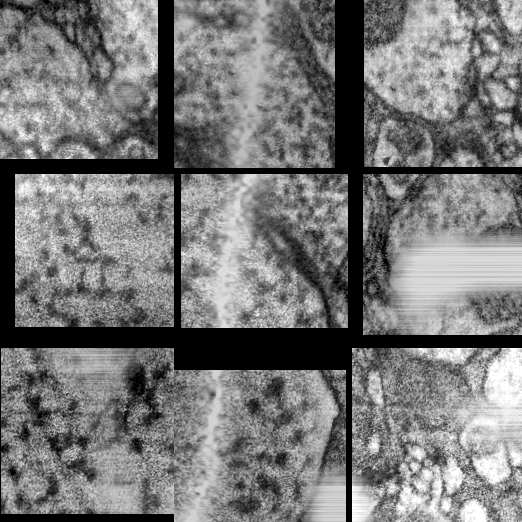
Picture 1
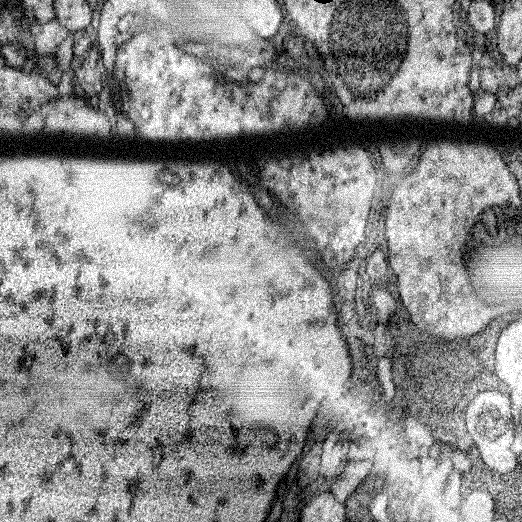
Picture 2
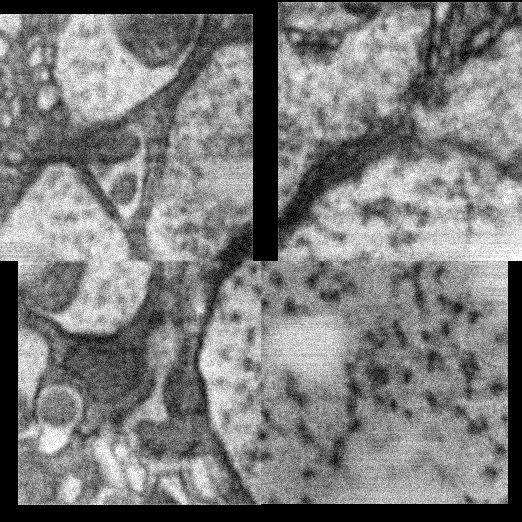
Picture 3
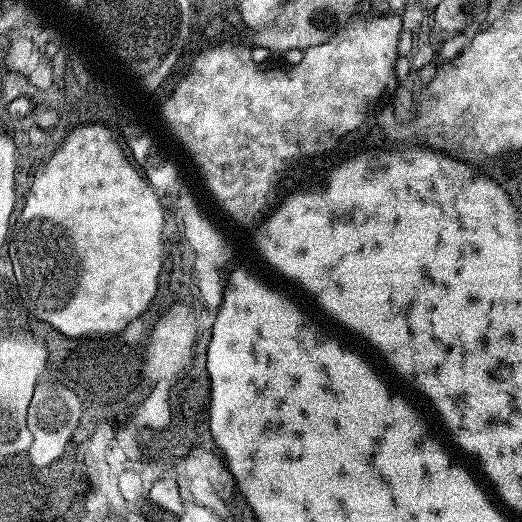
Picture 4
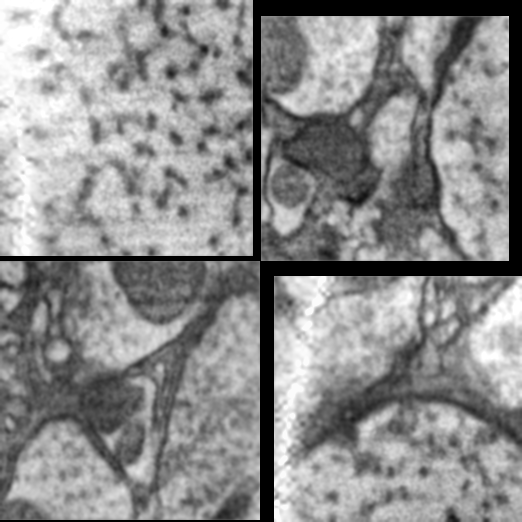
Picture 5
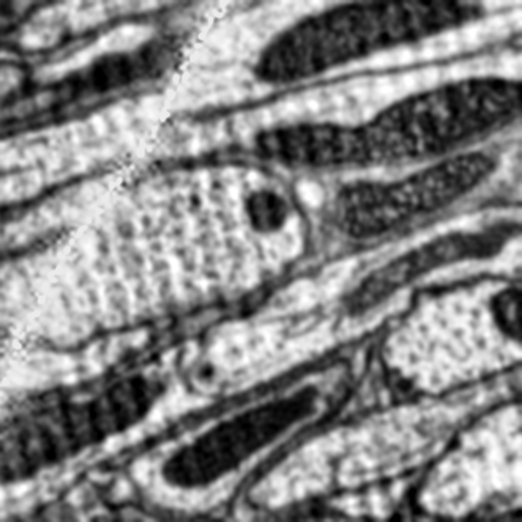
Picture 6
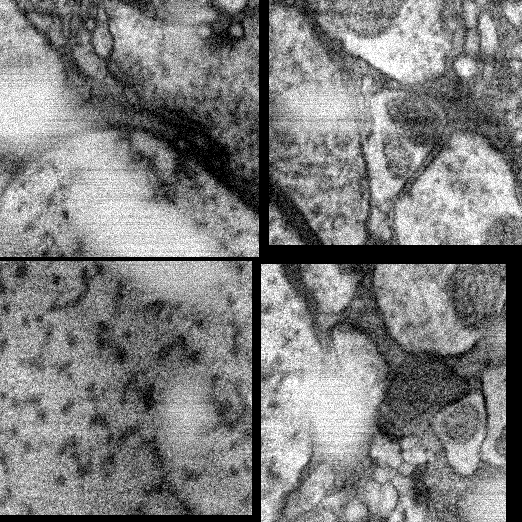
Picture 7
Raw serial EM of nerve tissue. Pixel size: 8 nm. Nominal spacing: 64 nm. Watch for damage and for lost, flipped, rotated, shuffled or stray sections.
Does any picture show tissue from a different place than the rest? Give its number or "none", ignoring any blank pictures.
6

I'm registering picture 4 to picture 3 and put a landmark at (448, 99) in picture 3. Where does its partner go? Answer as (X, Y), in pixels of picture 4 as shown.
(419, 108)

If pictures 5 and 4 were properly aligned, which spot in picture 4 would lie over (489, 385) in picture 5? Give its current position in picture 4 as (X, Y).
(466, 129)

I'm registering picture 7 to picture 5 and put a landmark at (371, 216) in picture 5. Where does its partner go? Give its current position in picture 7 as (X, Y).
(381, 453)

